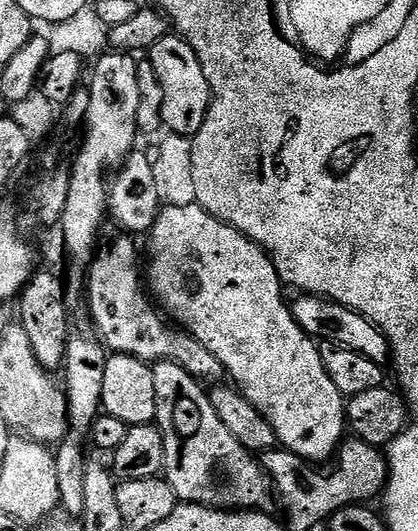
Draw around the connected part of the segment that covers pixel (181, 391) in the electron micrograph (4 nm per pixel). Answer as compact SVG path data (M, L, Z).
M156 362L151 366L151 371L153 388L157 391L154 425L159 427L165 444L162 477L166 478L173 488L176 499L180 503L192 502L214 510L266 511L271 498L273 499L271 479L263 469L260 459L252 451L246 450L241 440L237 440L237 436L233 436L233 432L225 428L225 424L221 424L221 416L217 416L211 403L211 395L205 389L204 383L189 372L185 372L185 368L181 368L181 364L176 362Z

